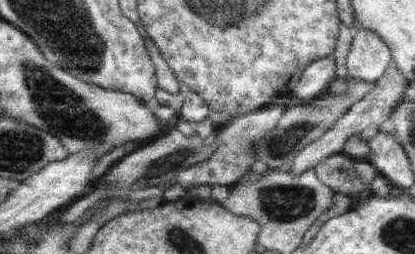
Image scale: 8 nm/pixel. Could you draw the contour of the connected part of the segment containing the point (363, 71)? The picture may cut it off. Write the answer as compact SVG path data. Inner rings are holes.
M362 27L353 30L353 43L346 57L348 79L374 83L385 74L391 50L377 33Z

